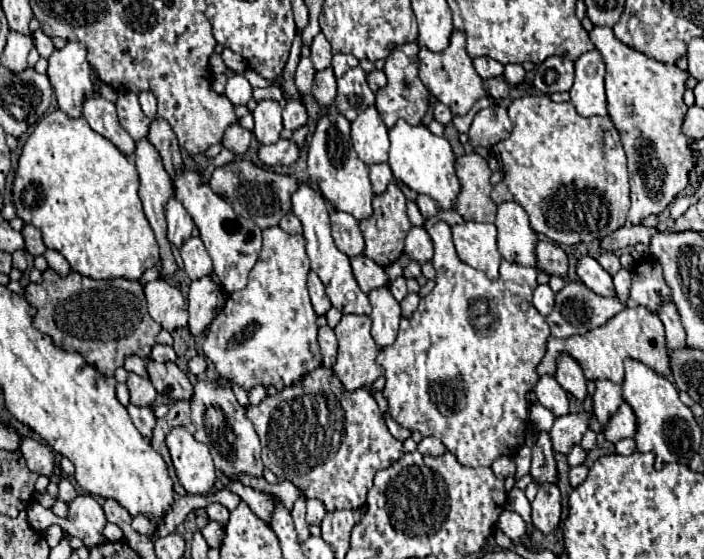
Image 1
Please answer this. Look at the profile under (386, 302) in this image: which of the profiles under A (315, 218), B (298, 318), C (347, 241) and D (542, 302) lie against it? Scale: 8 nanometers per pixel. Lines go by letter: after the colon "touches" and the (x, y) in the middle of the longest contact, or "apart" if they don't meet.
A: touches (370, 304)
B: apart
C: apart
D: apart

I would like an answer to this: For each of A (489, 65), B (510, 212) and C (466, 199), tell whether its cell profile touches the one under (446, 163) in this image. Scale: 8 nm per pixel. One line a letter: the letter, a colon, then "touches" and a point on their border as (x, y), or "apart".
A: apart
B: apart
C: touches (458, 182)

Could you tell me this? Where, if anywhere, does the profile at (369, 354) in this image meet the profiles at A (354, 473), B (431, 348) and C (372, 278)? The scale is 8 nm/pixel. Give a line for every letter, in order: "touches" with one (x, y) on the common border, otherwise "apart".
A: touches (343, 384)
B: touches (380, 364)
C: apart

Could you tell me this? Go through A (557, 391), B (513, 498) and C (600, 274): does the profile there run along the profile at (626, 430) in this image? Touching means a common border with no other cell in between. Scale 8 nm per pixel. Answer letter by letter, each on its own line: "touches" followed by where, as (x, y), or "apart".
A: apart
B: apart
C: apart

